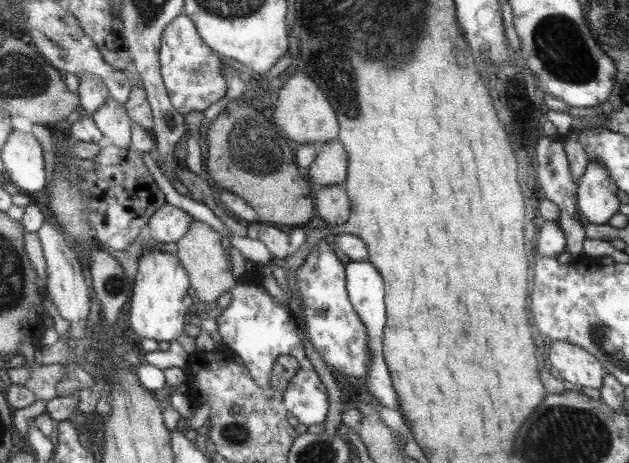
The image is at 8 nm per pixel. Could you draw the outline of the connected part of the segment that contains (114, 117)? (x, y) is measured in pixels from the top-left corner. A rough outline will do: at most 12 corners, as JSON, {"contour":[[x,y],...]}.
{"contour":[[113,97],[92,114],[113,145],[127,148],[131,119]]}

